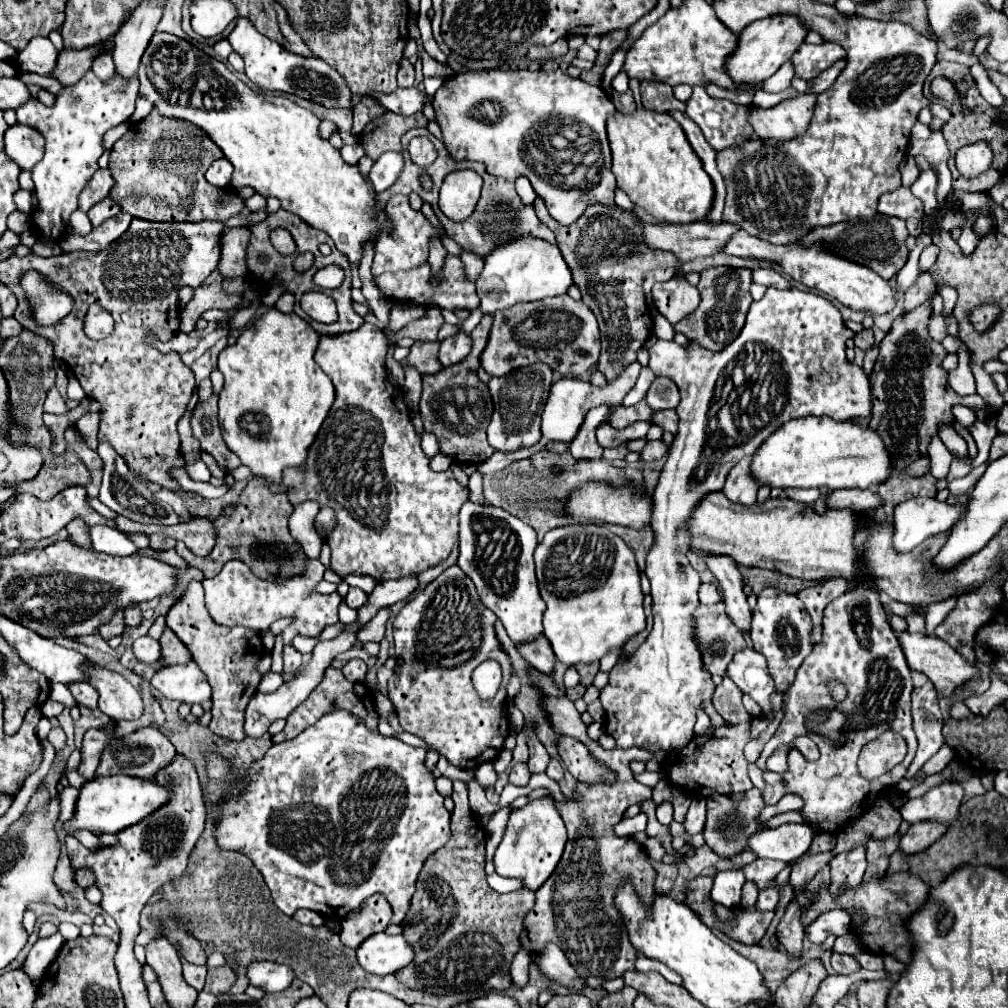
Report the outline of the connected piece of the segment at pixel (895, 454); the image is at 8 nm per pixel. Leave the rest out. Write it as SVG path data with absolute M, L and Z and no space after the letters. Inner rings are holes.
M926 301L916 311L904 313L900 319L894 321L890 333L880 343L880 359L870 377L872 381L870 427L880 433L894 461L892 477L882 485L878 485L878 493L884 497L886 505L876 509L874 517L884 521L892 521L894 507L900 501L920 497L920 495L926 495L926 497L936 495L936 479L930 473L924 477L910 477L904 473L904 467L912 463L918 455L926 453L928 439L938 431L940 423L954 423L950 407L956 403L962 403L962 405L968 405L970 409L990 411L990 407L984 403L982 397L978 395L960 397L946 385L946 371L940 367L942 359L946 357L946 351L940 343L932 341L928 335L926 325L928 325L930 313L932 313L932 307L930 307L930 301Z

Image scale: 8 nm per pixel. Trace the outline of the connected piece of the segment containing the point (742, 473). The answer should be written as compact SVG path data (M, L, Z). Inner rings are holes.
M744 457L738 461L738 465L730 471L726 485L724 485L724 495L740 505L752 505L756 501L758 487L756 481L752 481L752 473L748 473L752 463L752 457Z

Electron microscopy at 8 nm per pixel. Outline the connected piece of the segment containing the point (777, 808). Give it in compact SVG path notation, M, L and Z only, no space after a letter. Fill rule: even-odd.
M786 795L776 805L766 807L760 817L762 819L770 819L770 817L780 815L780 813L786 813L786 811L802 811L802 807L804 807L804 801L798 795Z

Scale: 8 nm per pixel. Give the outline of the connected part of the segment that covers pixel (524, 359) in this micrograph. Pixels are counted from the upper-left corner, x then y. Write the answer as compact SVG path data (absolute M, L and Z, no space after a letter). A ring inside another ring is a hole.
M560 295L496 311L490 339L482 353L482 367L494 377L502 377L512 369L542 361L562 377L578 377L594 369L598 355L600 331L596 317L582 301Z

